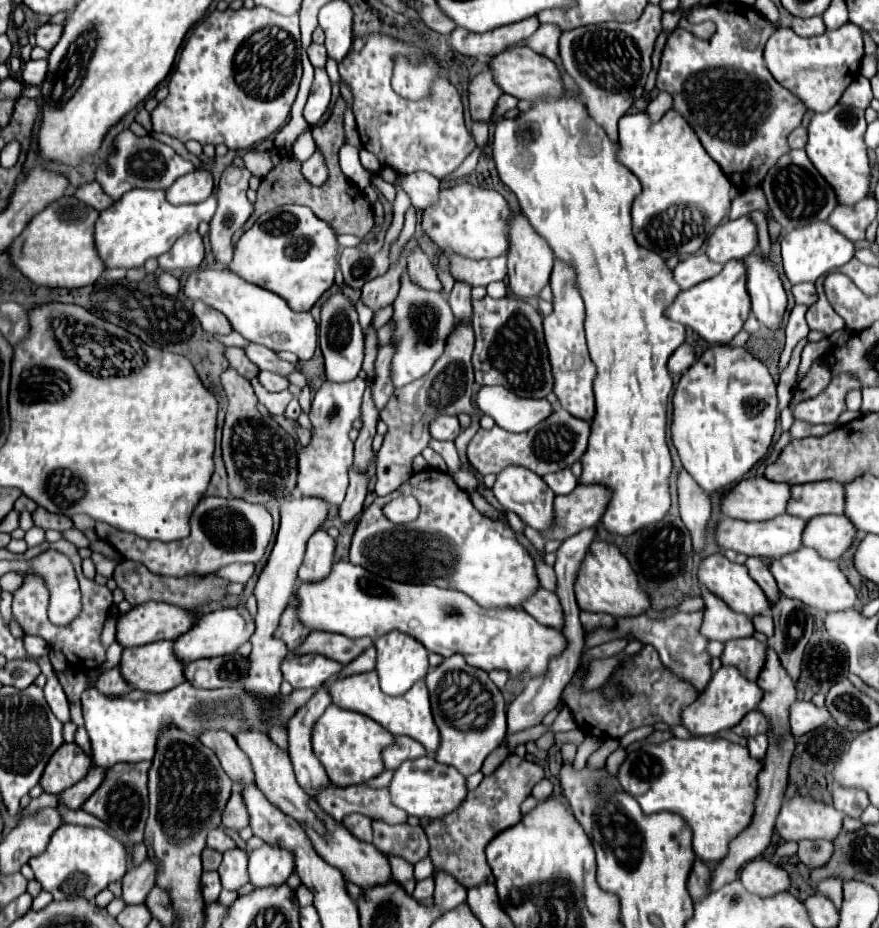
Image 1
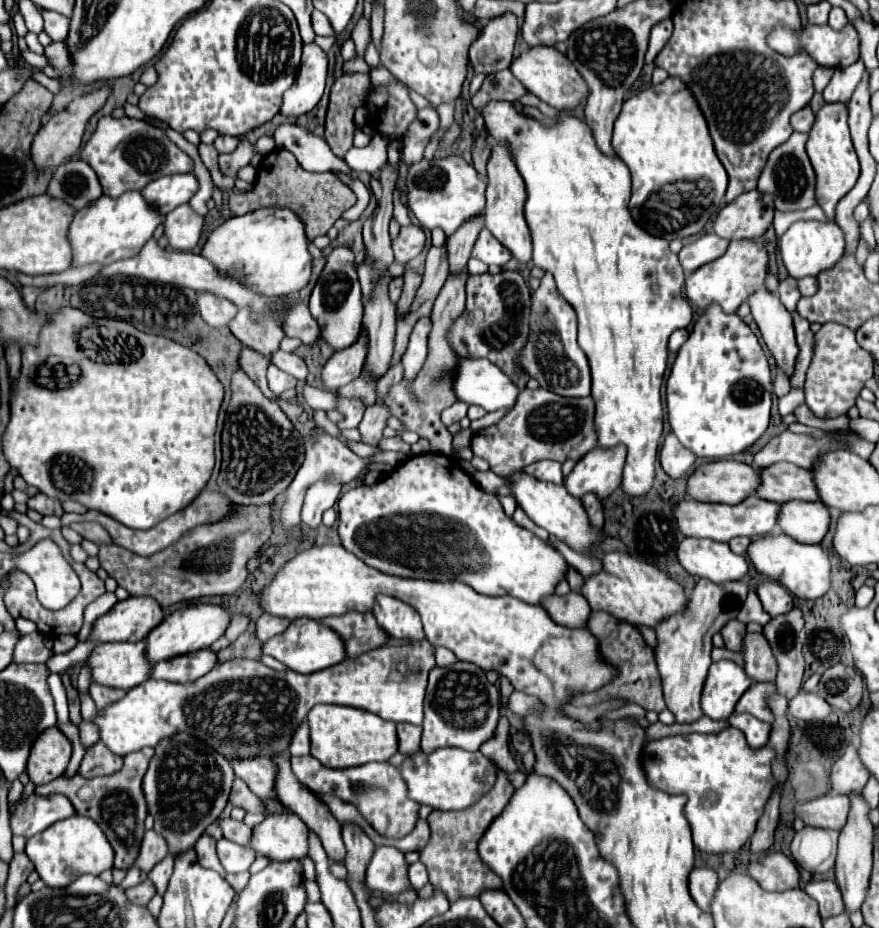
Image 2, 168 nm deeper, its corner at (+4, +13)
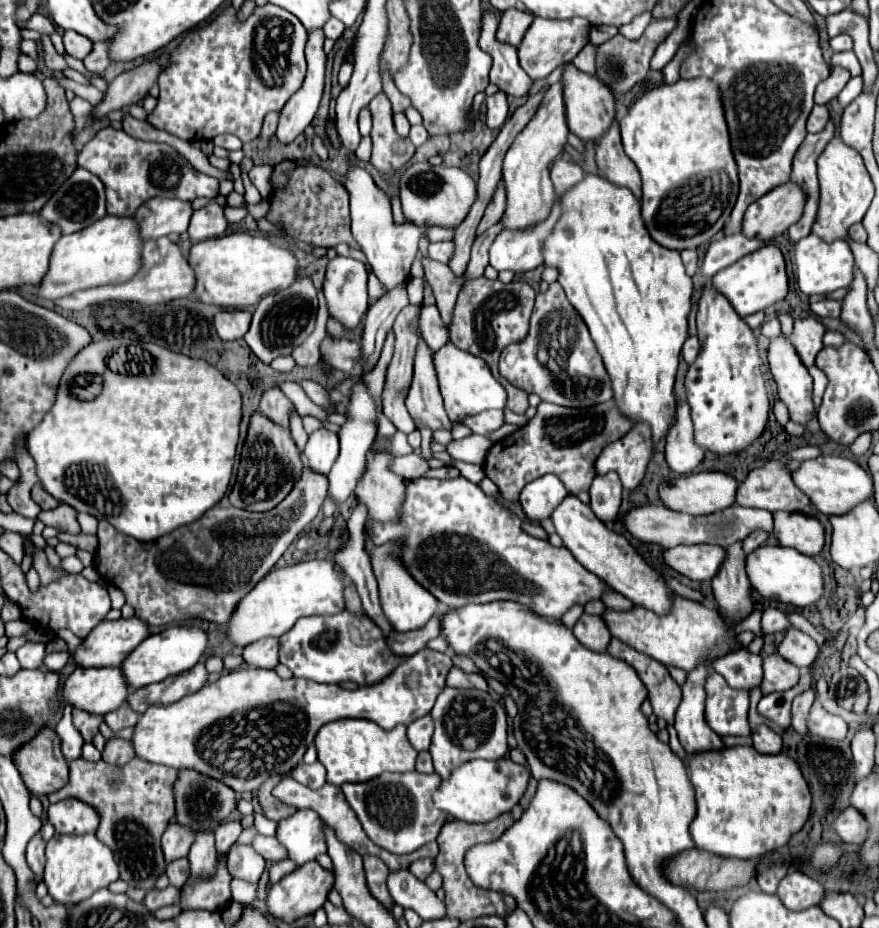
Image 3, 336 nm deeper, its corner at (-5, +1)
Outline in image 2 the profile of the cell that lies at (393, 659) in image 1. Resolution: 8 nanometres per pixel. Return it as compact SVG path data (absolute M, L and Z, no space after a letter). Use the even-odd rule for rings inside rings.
M381 595L381 599L377 599L377 607L373 609L373 615L379 627L391 639L405 639L411 645L421 643L425 639L419 615L413 611L413 607L397 599L389 599Z

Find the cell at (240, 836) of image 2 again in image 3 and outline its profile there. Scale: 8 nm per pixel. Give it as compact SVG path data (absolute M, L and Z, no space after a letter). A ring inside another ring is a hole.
M258 835L254 839L254 849L264 857L264 859L270 859L270 861L280 861L280 859L286 859L288 853L284 849L284 845L280 845L280 841L276 837L264 837L264 835Z

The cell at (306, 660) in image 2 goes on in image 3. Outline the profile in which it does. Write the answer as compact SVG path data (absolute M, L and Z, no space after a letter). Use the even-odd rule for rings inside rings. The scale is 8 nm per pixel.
M340 611L338 615L298 619L298 623L280 637L280 663L284 663L294 677L306 677L316 683L354 681L358 685L372 685L386 679L408 657L398 657L390 651L382 631L366 615Z

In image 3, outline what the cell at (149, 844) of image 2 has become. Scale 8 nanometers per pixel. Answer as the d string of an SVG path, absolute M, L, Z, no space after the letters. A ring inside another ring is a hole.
M170 823L162 835L162 849L166 861L186 857L194 843L194 831L180 823Z

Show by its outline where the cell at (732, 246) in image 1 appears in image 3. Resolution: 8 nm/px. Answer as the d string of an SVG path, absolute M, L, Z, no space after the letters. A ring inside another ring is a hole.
M792 181L778 185L758 199L758 203L750 205L742 223L742 233L770 243L802 217L804 205L806 195L800 185Z

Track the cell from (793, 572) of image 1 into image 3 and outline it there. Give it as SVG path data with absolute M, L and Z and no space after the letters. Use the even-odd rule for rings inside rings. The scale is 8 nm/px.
M762 545L746 557L746 573L752 589L756 589L764 599L794 605L810 607L822 597L822 569L814 563L812 557L798 553L796 549L782 545Z

